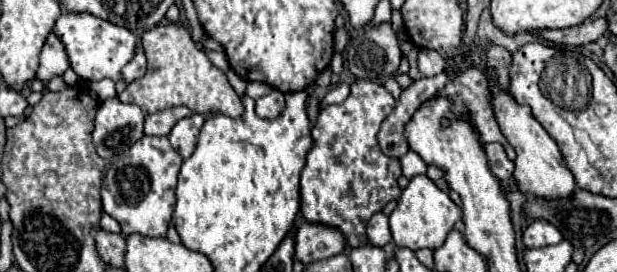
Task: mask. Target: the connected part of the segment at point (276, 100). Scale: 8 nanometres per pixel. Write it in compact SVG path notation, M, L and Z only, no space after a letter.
M274 90L256 100L256 114L260 118L276 118L284 110L284 94Z

